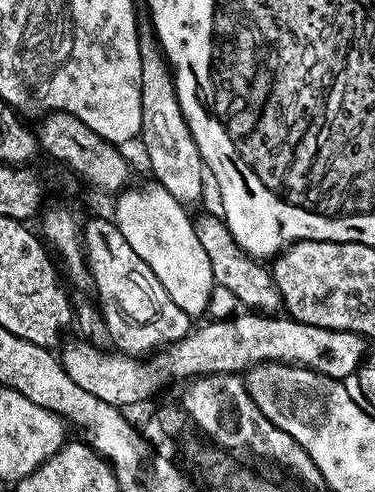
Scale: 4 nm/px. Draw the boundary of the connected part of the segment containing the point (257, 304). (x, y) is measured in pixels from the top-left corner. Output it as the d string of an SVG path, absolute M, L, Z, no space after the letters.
M218 214L203 215L194 220L195 236L201 241L201 249L205 249L205 257L209 257L209 269L213 269L216 284L224 286L237 297L244 308L255 313L275 313L282 308L283 298L275 285L270 270L262 262L246 255L237 245L237 241Z

